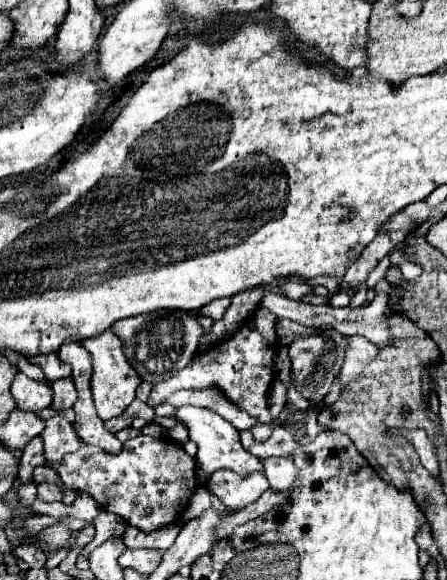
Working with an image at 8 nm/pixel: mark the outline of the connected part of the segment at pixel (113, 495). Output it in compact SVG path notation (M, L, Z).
M146 435L128 439L118 455L82 445L76 453L66 455L62 463L54 463L52 469L68 489L92 495L104 511L122 517L128 525L138 527L144 533L152 533L176 521L188 505L196 489L192 485L198 479L196 461L182 449L182 445Z

